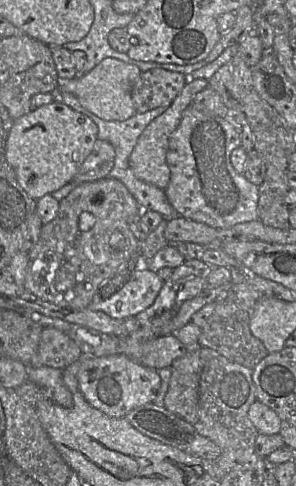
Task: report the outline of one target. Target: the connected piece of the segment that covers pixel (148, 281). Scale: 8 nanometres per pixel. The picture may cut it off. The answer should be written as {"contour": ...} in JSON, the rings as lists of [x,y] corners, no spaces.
{"contour":[[[143,264],[111,297],[101,298],[97,293],[87,308],[104,312],[115,319],[134,318],[154,303],[164,282],[157,272]]]}

